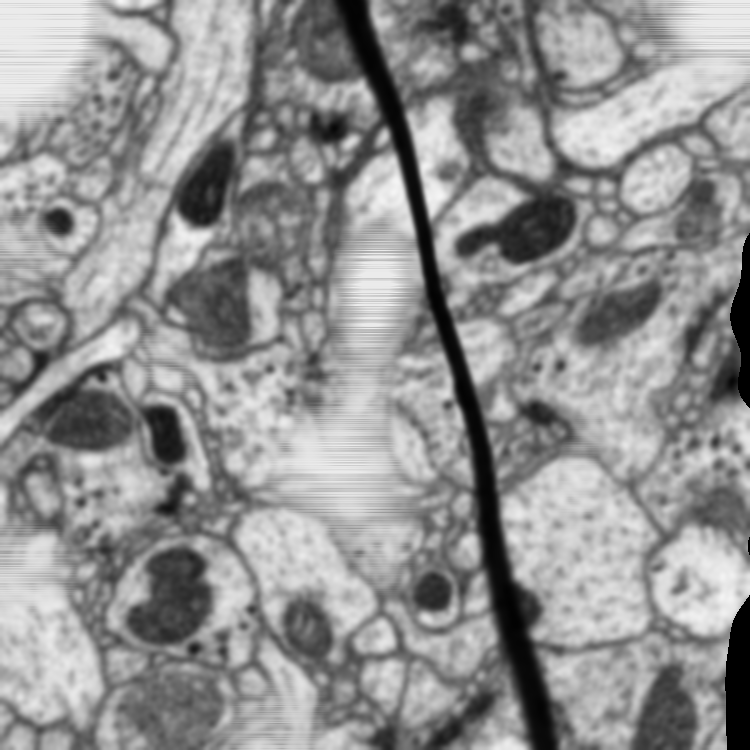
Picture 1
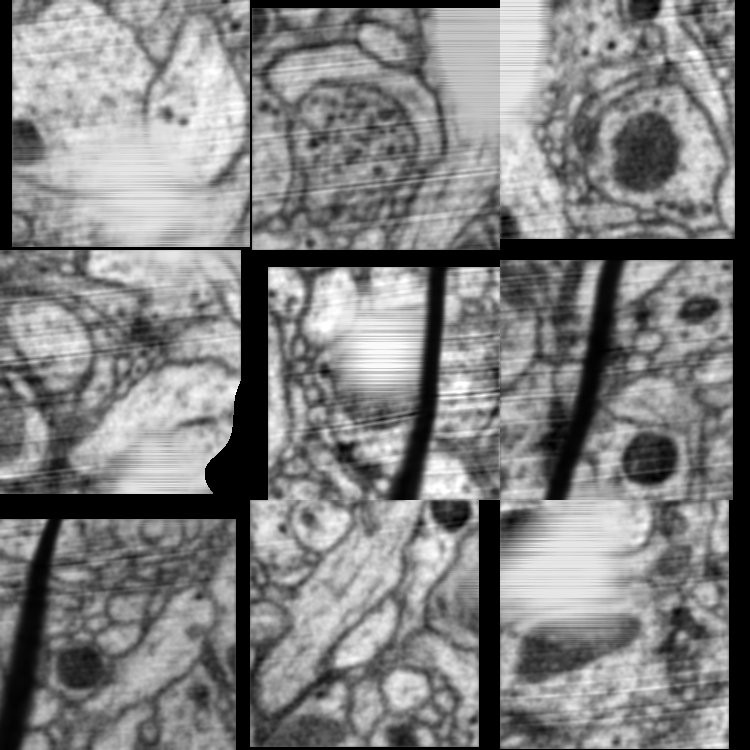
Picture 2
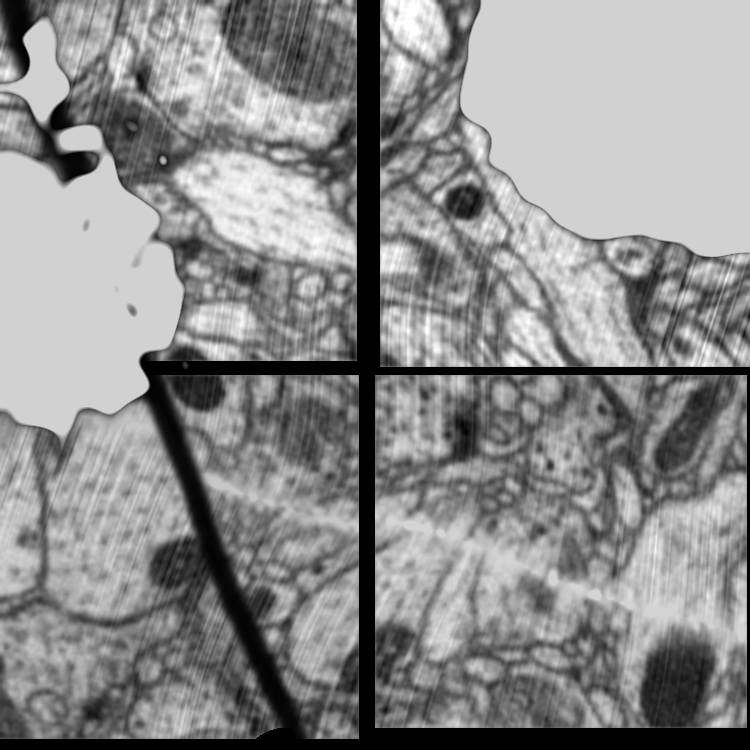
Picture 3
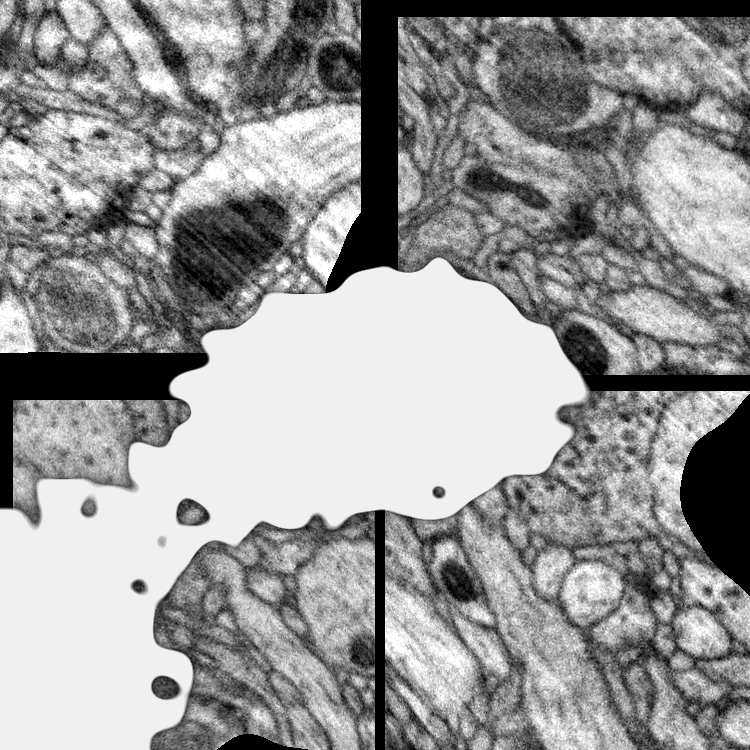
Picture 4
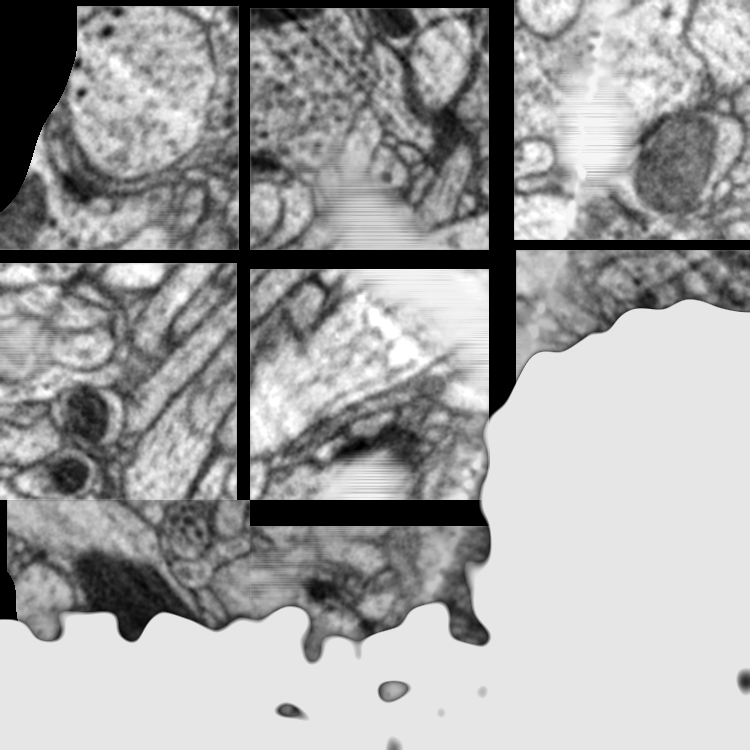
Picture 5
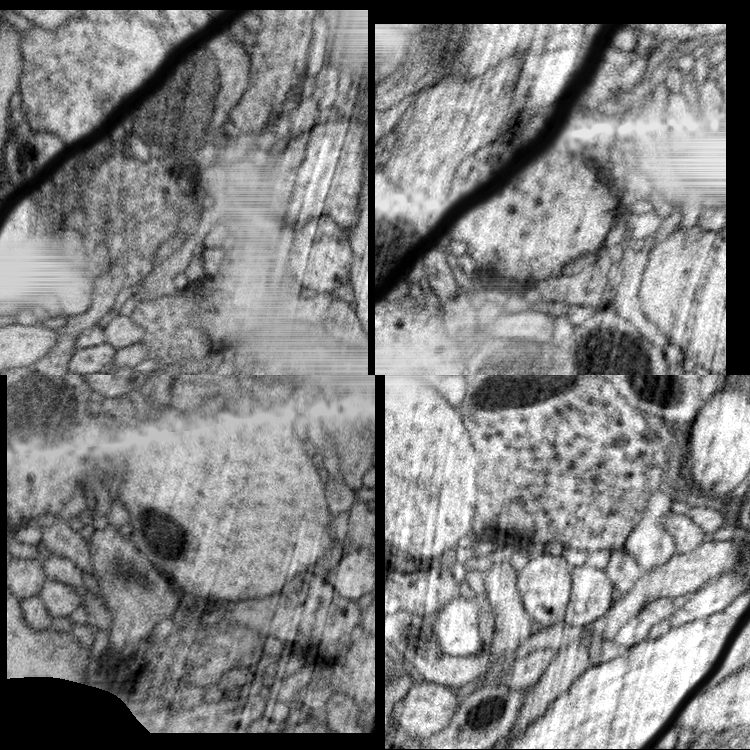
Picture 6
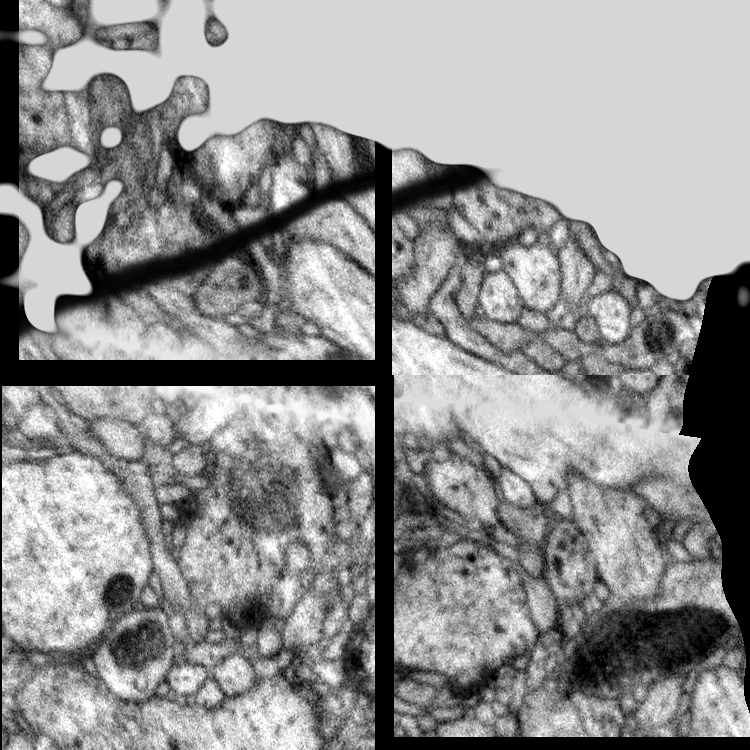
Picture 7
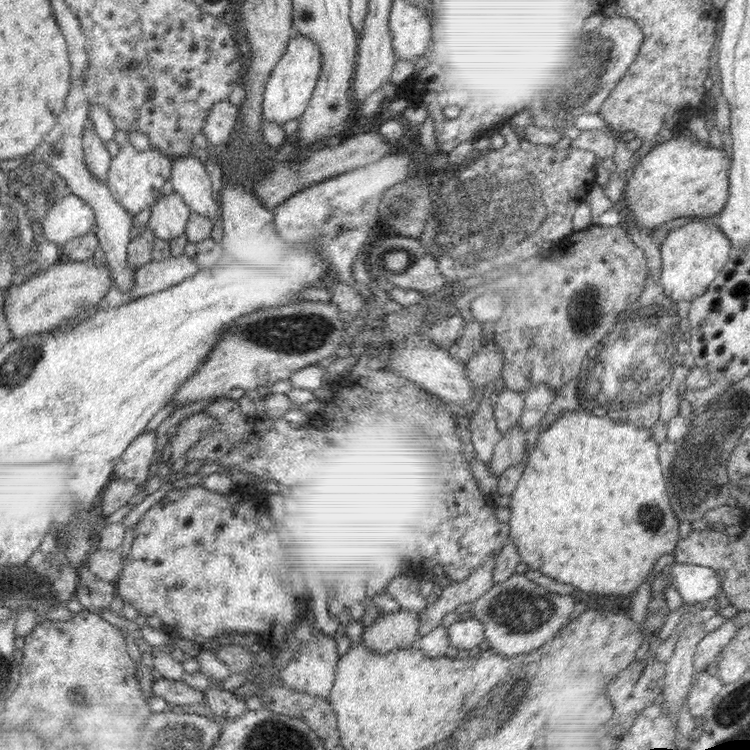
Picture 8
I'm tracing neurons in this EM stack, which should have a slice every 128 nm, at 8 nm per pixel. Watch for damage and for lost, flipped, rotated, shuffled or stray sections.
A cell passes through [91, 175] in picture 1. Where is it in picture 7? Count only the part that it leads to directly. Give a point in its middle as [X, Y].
[500, 301]

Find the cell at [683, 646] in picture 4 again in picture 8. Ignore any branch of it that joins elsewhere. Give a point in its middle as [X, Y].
[71, 218]

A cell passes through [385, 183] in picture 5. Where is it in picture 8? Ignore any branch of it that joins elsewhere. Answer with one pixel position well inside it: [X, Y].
[218, 128]

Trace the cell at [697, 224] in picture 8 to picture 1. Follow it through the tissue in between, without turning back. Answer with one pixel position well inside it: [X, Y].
[653, 178]

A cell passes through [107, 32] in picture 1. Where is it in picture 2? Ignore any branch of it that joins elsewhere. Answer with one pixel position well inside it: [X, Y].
[342, 63]

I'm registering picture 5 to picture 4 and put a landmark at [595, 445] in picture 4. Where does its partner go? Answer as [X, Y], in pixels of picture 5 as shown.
[265, 77]

